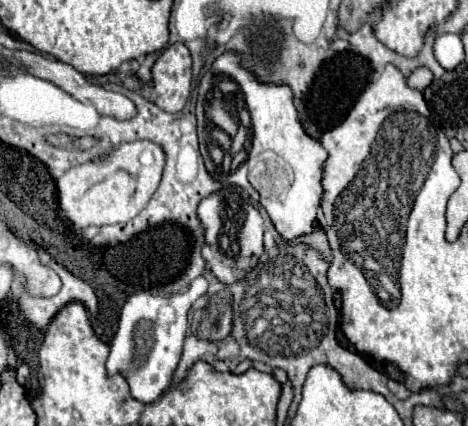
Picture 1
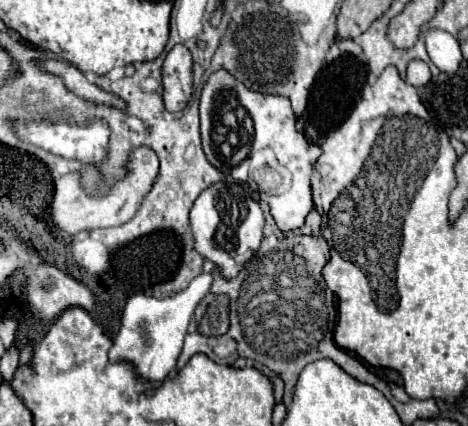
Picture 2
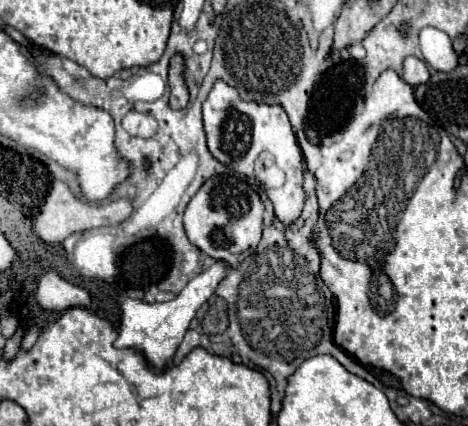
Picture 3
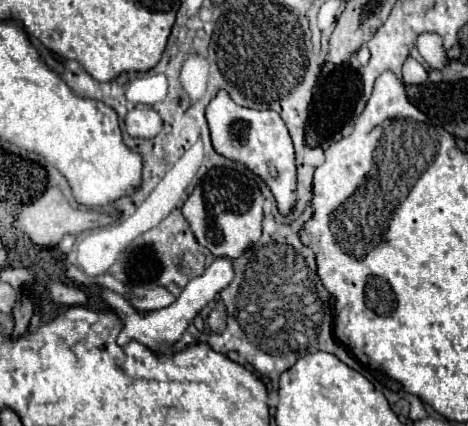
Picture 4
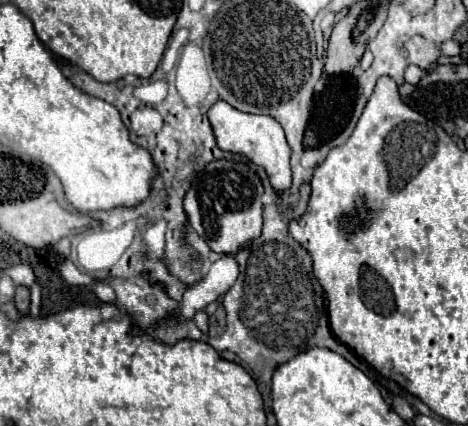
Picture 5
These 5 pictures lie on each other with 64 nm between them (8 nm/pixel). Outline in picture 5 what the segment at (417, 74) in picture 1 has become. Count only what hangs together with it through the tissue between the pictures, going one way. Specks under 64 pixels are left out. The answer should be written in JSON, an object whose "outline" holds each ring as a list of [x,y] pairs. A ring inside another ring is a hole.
{"outline":[[[408,64],[408,66],[406,66],[404,80],[406,80],[408,84],[418,84],[418,82],[422,80],[422,76],[424,76],[424,70],[422,70],[422,68],[418,68],[416,64]]]}

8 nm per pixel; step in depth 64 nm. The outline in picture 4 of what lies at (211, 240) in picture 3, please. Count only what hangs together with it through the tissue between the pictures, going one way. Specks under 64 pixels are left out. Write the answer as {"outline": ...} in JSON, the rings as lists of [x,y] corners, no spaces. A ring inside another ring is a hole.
{"outline":[[[214,168],[200,180],[182,208],[196,242],[214,256],[240,258],[262,234],[264,198],[250,176],[232,168]]]}

